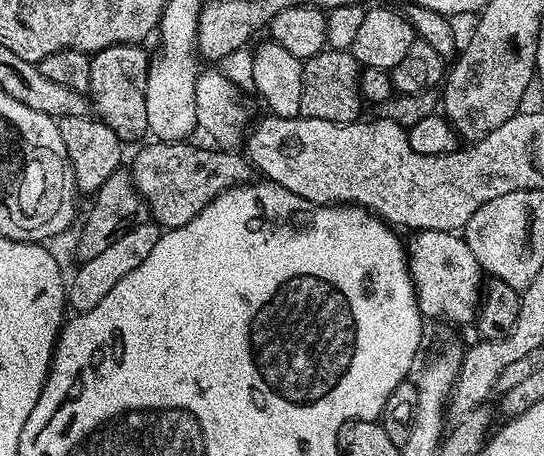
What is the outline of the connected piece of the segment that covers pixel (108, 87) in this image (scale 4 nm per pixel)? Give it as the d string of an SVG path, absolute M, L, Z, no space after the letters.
M116 44L98 50L90 59L88 97L93 113L126 144L148 131L146 72L150 68L151 55L142 49L138 44Z

